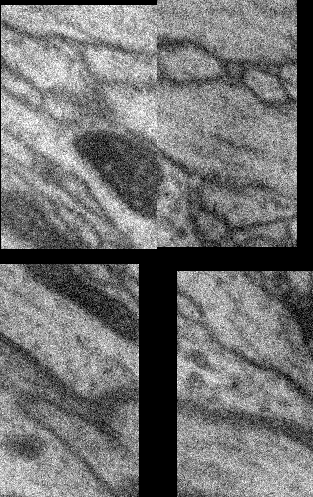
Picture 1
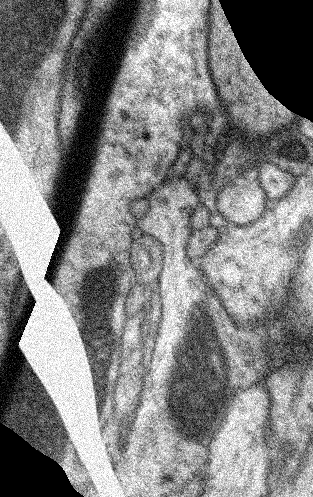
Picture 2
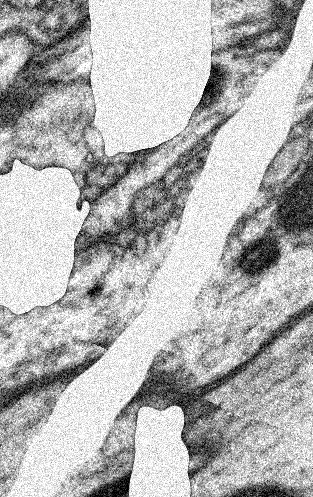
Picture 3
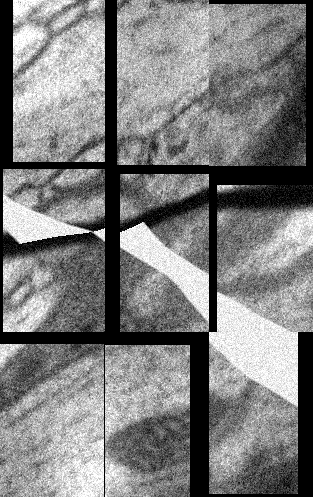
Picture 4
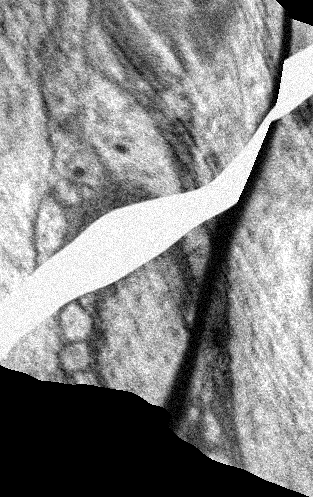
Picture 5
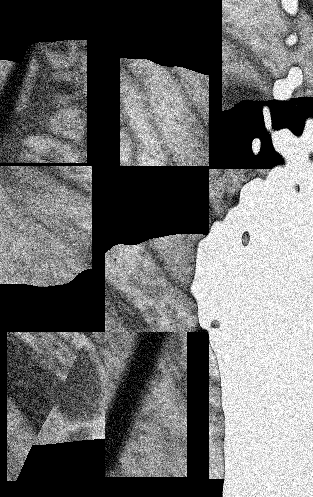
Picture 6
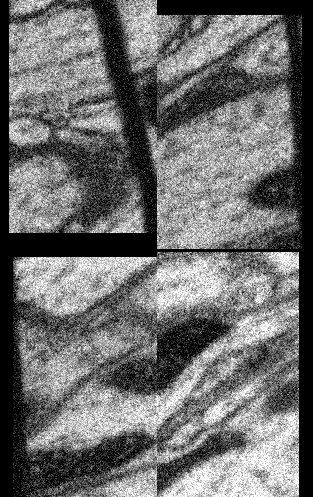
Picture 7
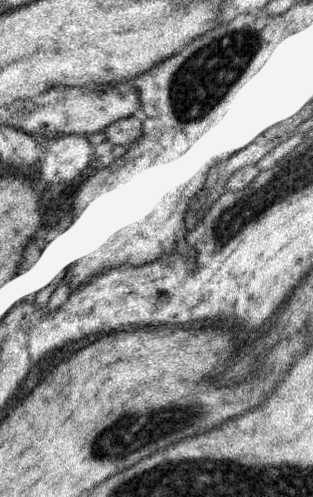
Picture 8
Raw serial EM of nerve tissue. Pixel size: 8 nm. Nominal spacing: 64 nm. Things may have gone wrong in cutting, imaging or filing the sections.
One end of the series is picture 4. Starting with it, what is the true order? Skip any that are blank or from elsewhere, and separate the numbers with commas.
4, 5, 7, 1, 8, 6, 2, 3

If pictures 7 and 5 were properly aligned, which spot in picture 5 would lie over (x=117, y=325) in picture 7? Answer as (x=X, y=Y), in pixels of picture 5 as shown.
(x=295, y=122)

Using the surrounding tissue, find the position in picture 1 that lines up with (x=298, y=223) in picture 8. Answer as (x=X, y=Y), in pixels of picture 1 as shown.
(x=48, y=320)

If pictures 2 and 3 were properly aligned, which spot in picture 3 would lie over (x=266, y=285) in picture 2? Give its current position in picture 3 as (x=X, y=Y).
(x=75, y=113)

